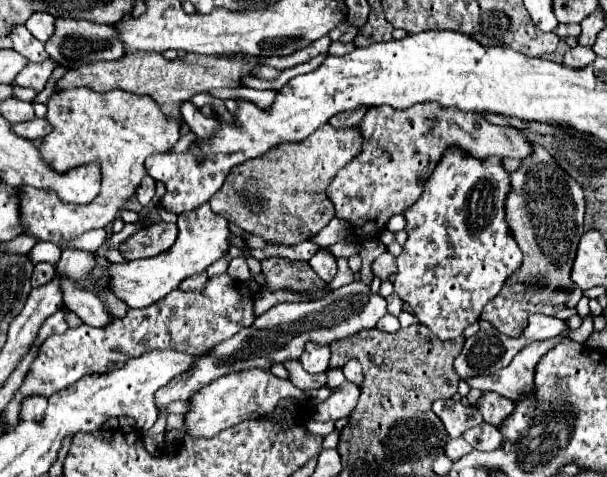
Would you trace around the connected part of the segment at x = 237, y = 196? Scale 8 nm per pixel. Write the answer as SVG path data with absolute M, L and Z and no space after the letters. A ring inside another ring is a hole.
M325 123L325 127L319 127L303 143L277 145L267 155L233 167L233 171L225 179L225 185L221 187L221 191L217 191L217 195L213 195L209 205L217 215L225 217L229 223L235 223L237 227L255 233L265 241L275 241L283 245L295 245L307 241L335 217L335 207L327 199L325 189L333 179L333 175L343 165L347 165L359 151L361 151L361 133L357 131L357 127L333 129L329 123Z

